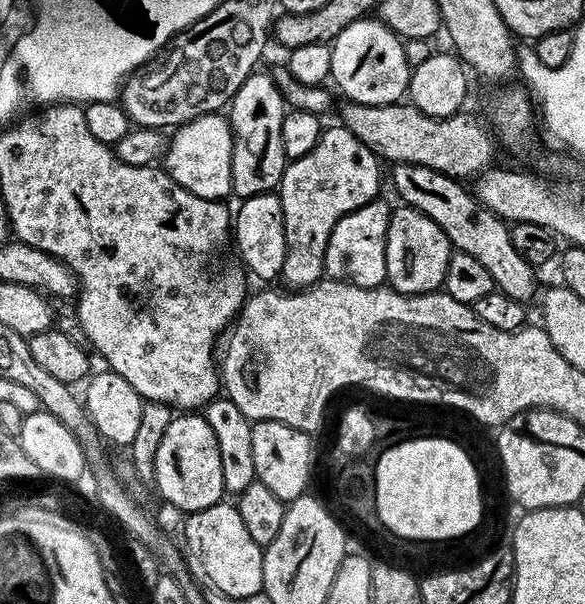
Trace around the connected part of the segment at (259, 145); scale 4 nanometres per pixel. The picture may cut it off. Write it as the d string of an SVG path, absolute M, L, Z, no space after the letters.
M258 72L239 88L227 111L233 127L233 194L244 200L260 194L272 194L285 175L287 159L283 148L283 120L287 105L272 73Z

